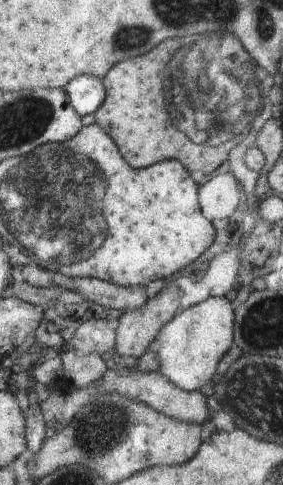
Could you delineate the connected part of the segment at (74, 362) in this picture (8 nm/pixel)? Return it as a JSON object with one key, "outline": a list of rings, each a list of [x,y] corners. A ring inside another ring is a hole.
{"outline":[[[76,351],[60,353],[65,373],[65,383],[71,387],[90,386],[105,374],[104,360],[98,353],[82,355]]]}

